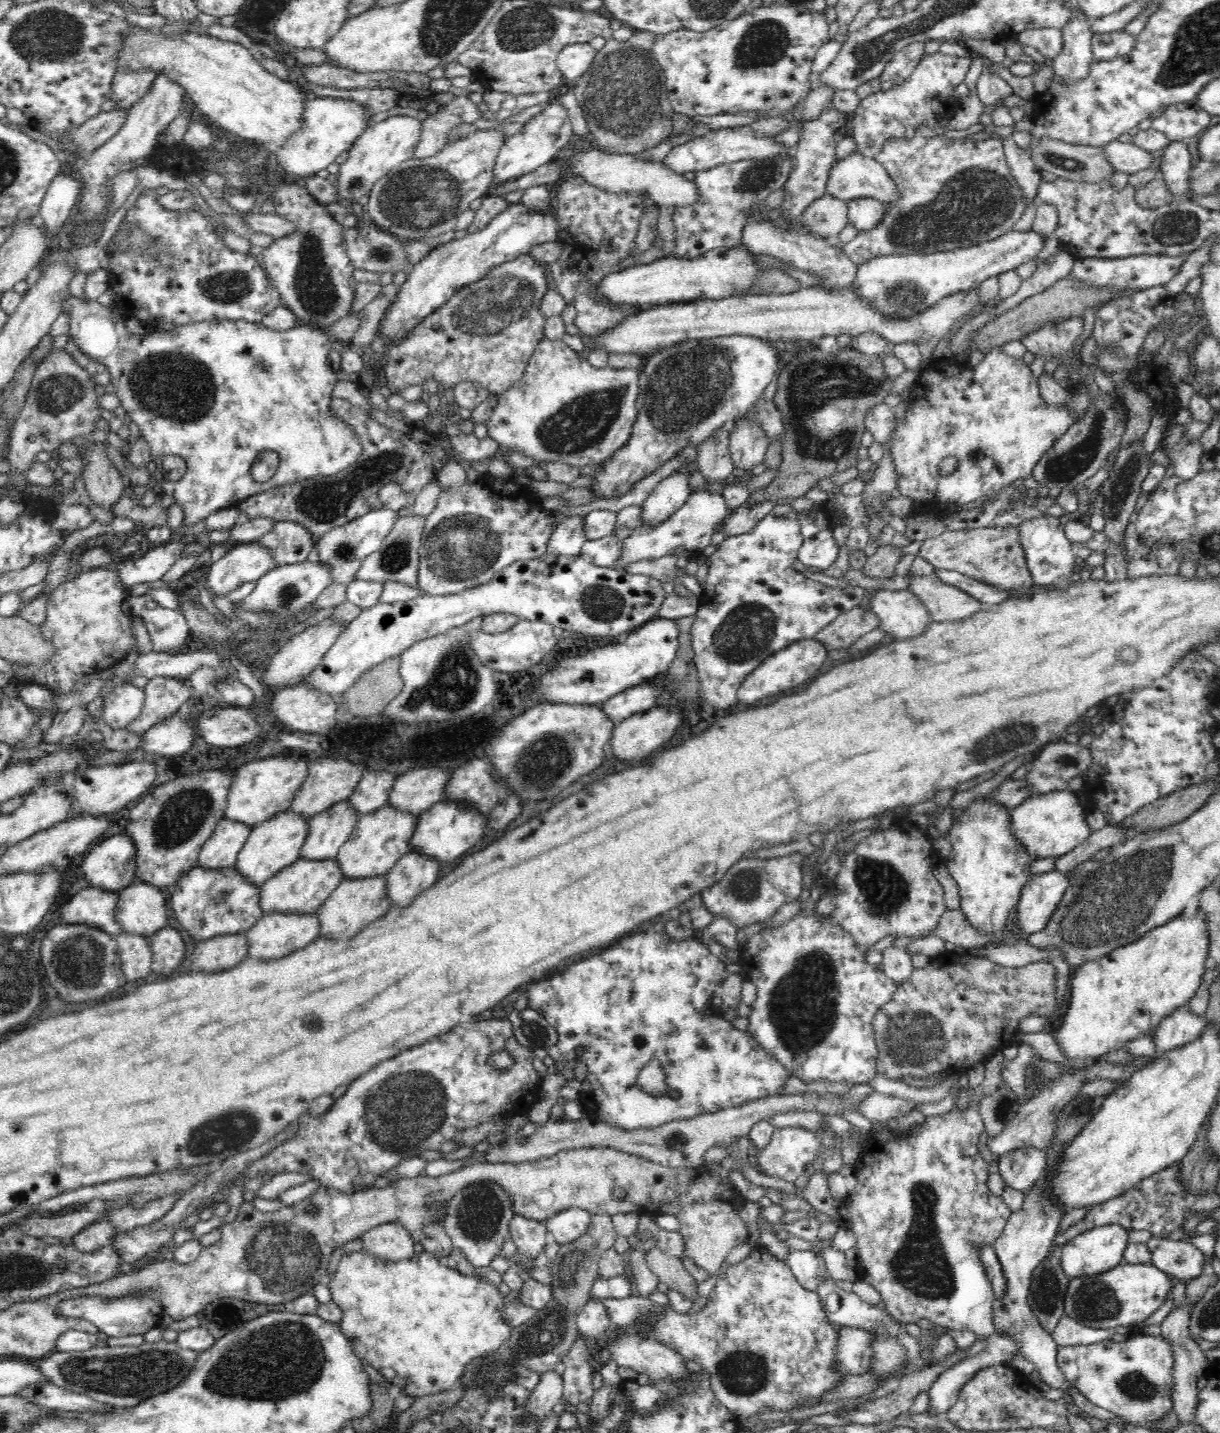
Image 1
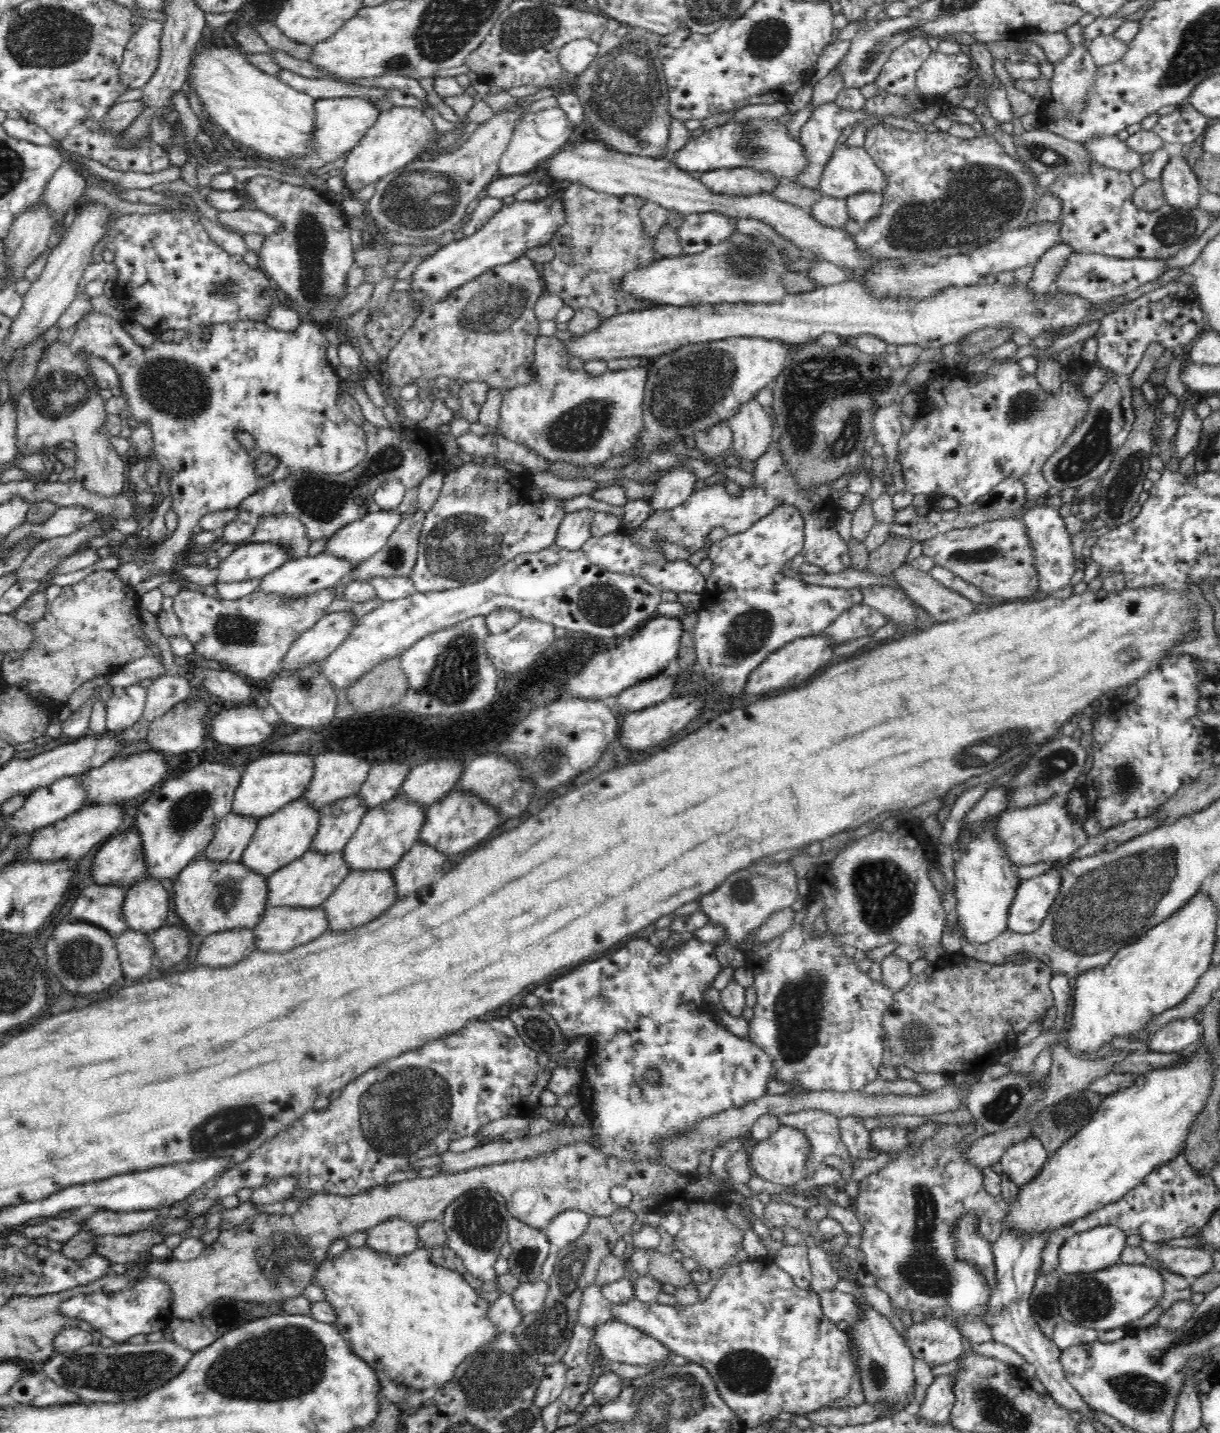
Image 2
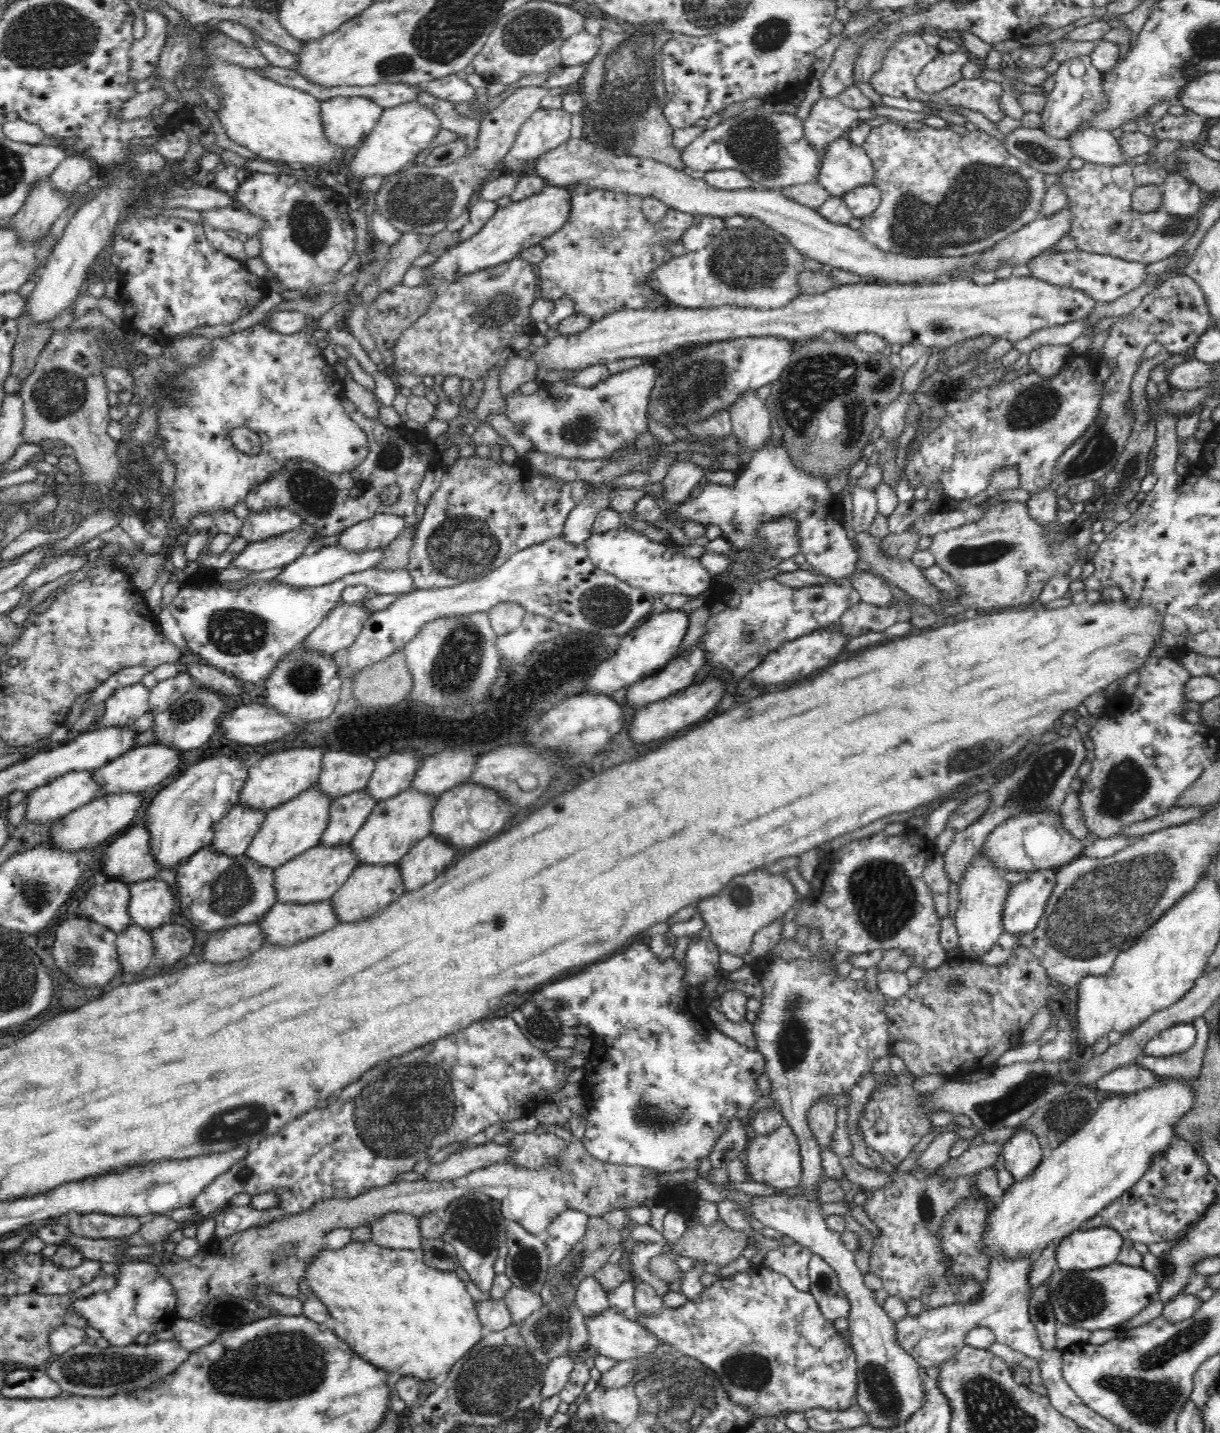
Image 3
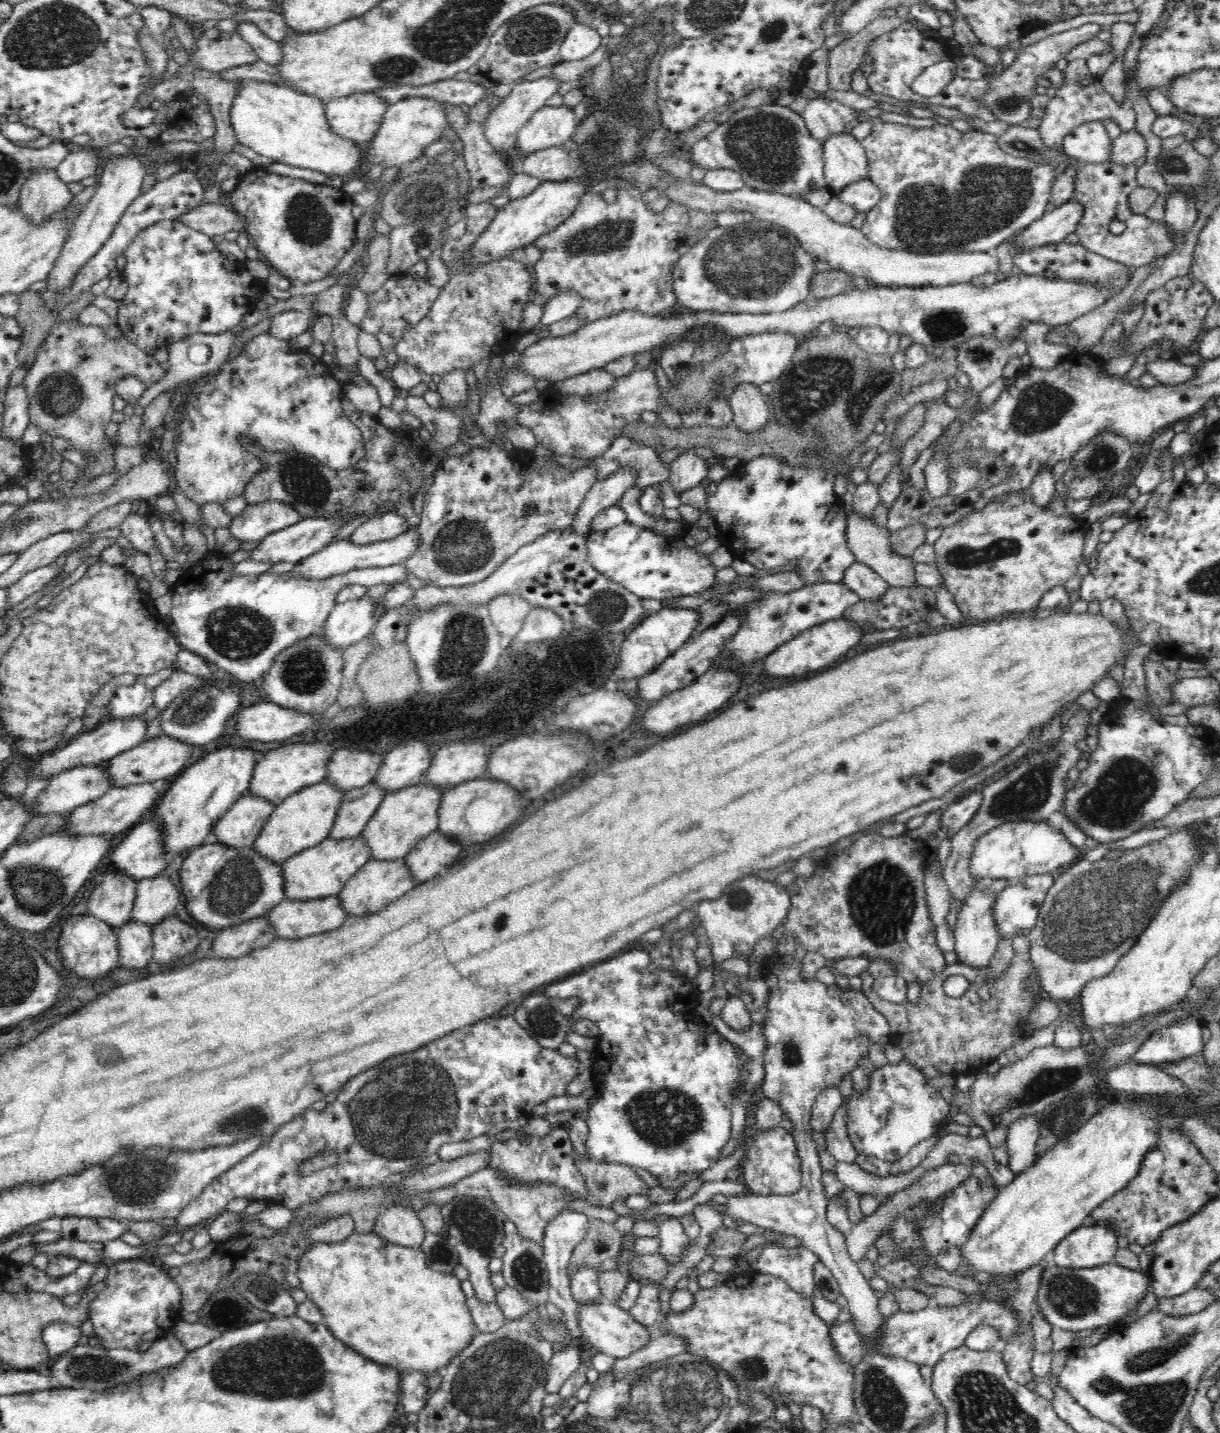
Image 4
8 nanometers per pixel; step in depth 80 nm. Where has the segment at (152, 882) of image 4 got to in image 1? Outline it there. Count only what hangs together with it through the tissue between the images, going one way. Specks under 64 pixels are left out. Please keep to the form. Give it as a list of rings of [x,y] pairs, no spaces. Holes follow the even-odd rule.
[[[136,878],[119,891],[114,917],[121,932],[149,938],[168,926],[166,898],[158,887]]]

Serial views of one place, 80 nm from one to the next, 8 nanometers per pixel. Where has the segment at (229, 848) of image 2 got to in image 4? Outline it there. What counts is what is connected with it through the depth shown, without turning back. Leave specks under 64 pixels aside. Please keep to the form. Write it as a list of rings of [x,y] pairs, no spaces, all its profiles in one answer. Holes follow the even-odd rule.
[[[246,792],[218,819],[212,840],[236,849],[253,845],[275,806],[268,799]]]

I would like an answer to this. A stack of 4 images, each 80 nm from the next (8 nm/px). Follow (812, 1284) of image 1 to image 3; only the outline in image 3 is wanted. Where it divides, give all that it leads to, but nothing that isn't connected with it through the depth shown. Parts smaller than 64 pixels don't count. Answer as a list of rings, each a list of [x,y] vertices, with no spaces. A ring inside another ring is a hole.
[[[798,1243],[789,1246],[781,1244],[779,1248],[767,1250],[762,1266],[780,1272],[790,1279],[790,1282],[802,1292],[809,1292],[809,1262],[812,1251]]]

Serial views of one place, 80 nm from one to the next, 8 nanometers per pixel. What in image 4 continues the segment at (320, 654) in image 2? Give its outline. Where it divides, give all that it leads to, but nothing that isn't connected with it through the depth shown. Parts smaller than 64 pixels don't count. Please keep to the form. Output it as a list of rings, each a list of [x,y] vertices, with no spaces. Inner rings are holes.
[[[368,594],[358,600],[337,603],[319,634],[332,647],[344,650],[368,637],[374,624],[384,616],[385,611],[385,608],[372,600],[372,596]]]

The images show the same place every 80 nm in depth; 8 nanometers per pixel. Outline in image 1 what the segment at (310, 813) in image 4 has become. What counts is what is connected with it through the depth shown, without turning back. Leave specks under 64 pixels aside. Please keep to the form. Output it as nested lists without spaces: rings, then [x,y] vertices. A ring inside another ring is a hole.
[[[286,809],[265,820],[264,823],[257,824],[251,830],[240,854],[238,854],[235,864],[238,871],[246,876],[246,879],[250,879],[256,887],[261,887],[285,866],[296,862],[300,858],[302,844],[306,842],[306,836],[310,832],[309,819],[306,815],[298,815],[290,809]]]

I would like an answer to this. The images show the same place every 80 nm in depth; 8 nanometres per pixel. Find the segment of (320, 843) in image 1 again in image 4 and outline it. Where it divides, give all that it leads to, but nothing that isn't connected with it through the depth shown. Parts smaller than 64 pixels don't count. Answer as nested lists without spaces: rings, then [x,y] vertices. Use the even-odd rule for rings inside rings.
[[[374,781],[362,788],[347,790],[342,796],[338,816],[328,837],[347,839],[360,835],[386,795],[386,789],[382,789]]]

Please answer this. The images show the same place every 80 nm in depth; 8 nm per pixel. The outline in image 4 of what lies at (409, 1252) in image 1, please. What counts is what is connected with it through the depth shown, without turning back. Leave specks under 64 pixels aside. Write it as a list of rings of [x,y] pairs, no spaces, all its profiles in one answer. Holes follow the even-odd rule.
[[[402,1205],[383,1210],[373,1230],[382,1239],[408,1248],[420,1247],[426,1233],[417,1213]]]

